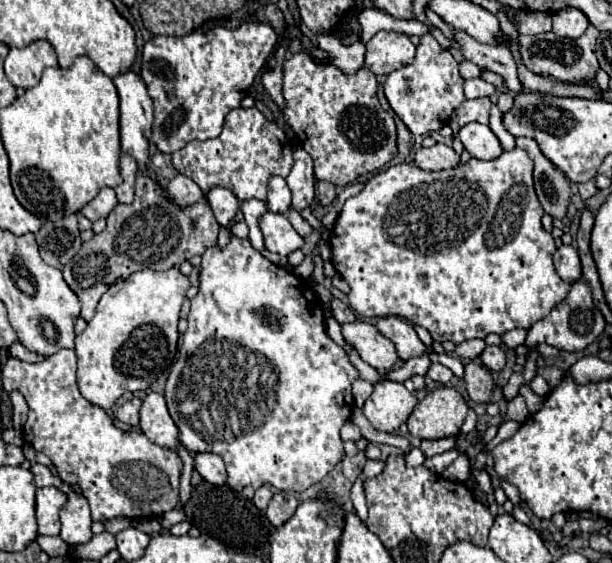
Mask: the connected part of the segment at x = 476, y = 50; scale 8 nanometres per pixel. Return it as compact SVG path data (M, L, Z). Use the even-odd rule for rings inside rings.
M454 31L454 37L456 41L462 45L462 53L468 61L476 63L478 67L486 67L498 75L504 77L506 81L506 87L514 93L522 91L522 85L518 81L518 75L516 75L516 63L512 59L512 53L506 45L502 47L494 47L494 45L484 45L484 43L478 43L476 39L472 39L470 35L466 35L464 31Z

